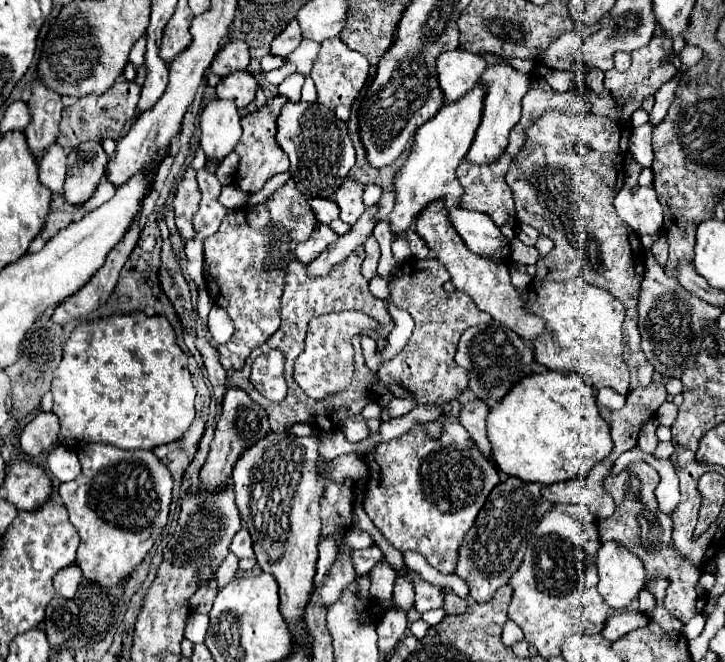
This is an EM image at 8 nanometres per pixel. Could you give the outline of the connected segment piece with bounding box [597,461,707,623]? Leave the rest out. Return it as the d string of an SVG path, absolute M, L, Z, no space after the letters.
M633 461L617 477L607 475L603 485L615 499L615 513L607 519L597 521L601 541L617 541L617 543L629 547L635 555L639 555L647 569L647 579L651 579L651 577L667 579L669 587L665 593L665 607L673 617L687 623L691 617L695 617L697 613L703 611L703 607L707 603L707 595L699 587L701 571L695 569L689 561L683 561L673 549L673 521L669 515L659 511L657 499L655 499L655 489L659 485L659 473L645 461Z

